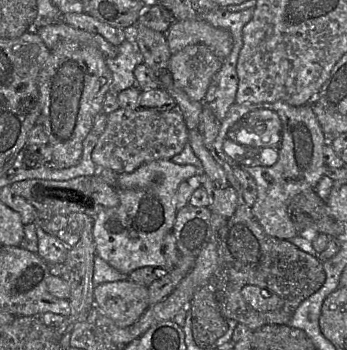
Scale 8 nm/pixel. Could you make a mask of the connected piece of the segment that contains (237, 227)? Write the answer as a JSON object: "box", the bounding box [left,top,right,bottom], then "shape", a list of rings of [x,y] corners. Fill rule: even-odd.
{"box":[197,104,326,331],"shape":[[[205,104],[200,114],[197,130],[202,135],[204,146],[223,169],[229,185],[237,195],[237,208],[222,230],[218,245],[217,267],[209,285],[215,293],[220,311],[226,320],[234,320],[252,331],[265,325],[287,325],[298,306],[323,286],[326,280],[323,265],[319,258],[300,250],[290,241],[268,235],[256,220],[251,207],[244,200],[242,186],[236,180],[233,168],[224,162],[215,150],[214,142],[219,134],[220,123],[211,108]],[[246,285],[257,286],[271,294],[278,295],[283,300],[283,306],[271,312],[253,309],[245,302],[241,294],[242,288]]]}

